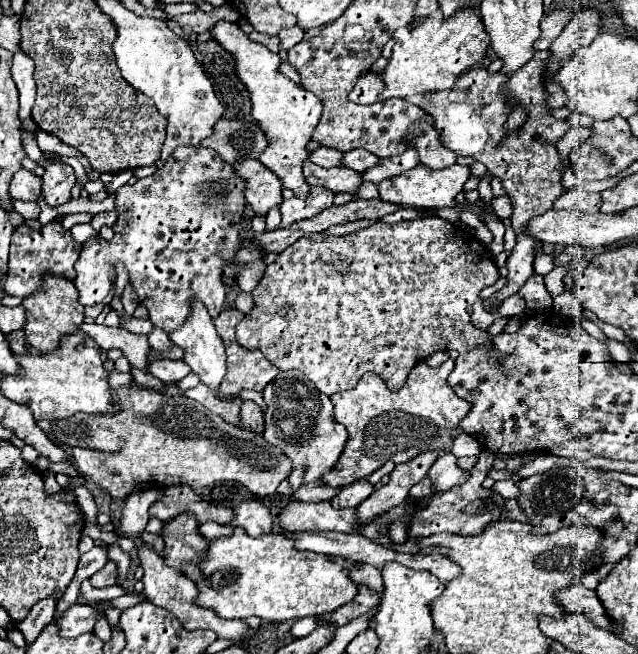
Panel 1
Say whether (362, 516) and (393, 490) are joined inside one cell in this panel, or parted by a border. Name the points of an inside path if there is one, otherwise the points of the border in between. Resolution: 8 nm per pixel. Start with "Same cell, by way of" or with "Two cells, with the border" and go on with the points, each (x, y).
Same cell, by way of (374, 500)

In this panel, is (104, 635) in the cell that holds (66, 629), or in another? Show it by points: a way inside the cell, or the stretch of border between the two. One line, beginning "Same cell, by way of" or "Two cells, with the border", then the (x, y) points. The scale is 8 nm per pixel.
Two cells, with the border (78, 604), (87, 604), (88, 606), (93, 606), (93, 608), (95, 608), (99, 612), (100, 618), (98, 618), (94, 626), (93, 633)

